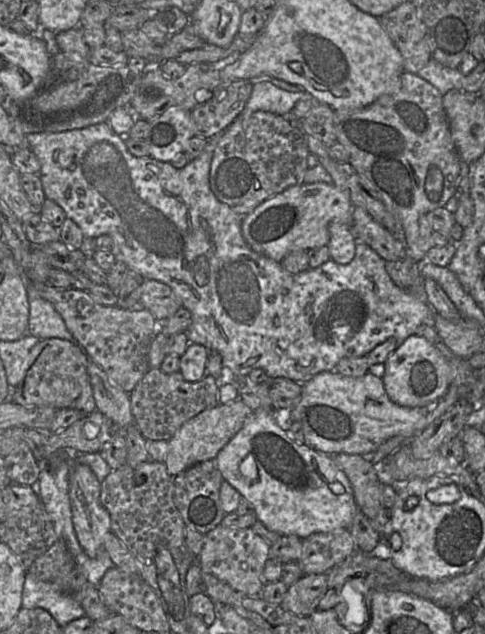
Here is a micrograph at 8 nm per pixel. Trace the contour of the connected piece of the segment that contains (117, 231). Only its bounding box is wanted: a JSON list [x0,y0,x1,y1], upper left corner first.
[26,122,436,383]

